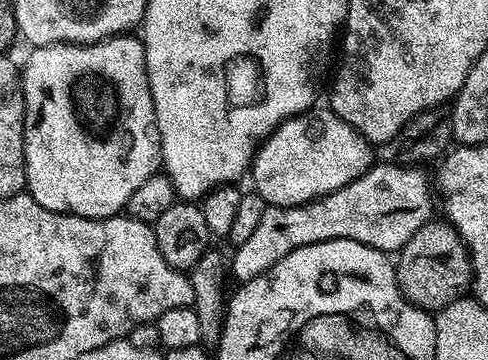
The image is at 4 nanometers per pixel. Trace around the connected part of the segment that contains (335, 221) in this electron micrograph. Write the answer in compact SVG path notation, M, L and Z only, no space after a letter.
M375 162L370 170L365 171L359 179L328 193L310 203L301 203L295 207L271 207L264 209L264 217L256 224L256 229L249 235L248 241L237 244L238 251L232 255L232 275L238 278L239 284L247 283L252 277L272 269L276 261L288 257L296 249L304 245L316 245L333 239L360 241L360 245L368 245L377 251L397 253L425 223L431 222L430 215L430 183L421 166L403 165L401 163Z

